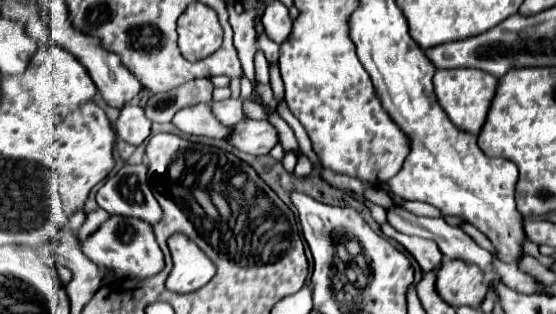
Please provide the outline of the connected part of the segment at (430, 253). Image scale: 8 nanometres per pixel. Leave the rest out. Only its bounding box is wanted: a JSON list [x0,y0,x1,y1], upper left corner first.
[382,224,442,272]

